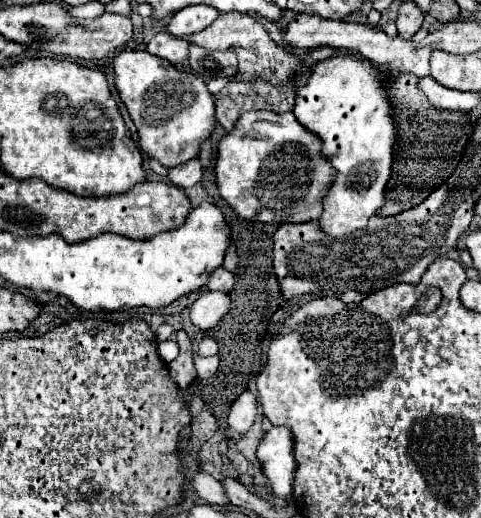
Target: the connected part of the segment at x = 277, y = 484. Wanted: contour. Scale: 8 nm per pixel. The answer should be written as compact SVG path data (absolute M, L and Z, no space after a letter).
M273 427L269 433L265 433L257 449L257 459L271 483L273 495L289 499L293 493L295 473L291 431L287 427Z

